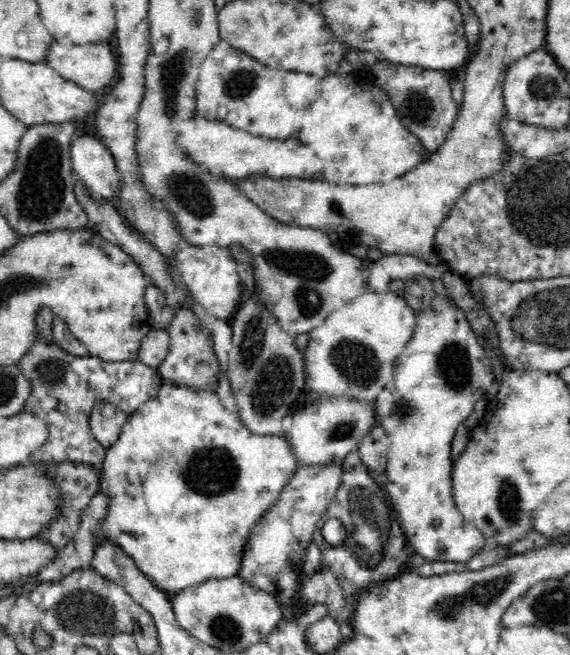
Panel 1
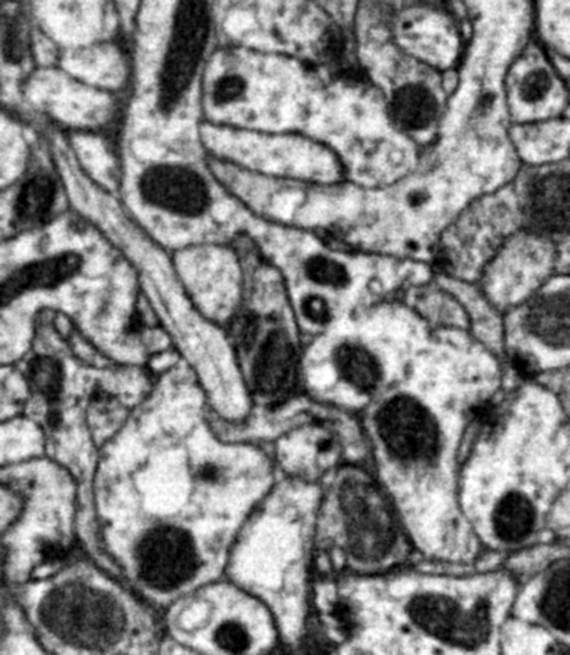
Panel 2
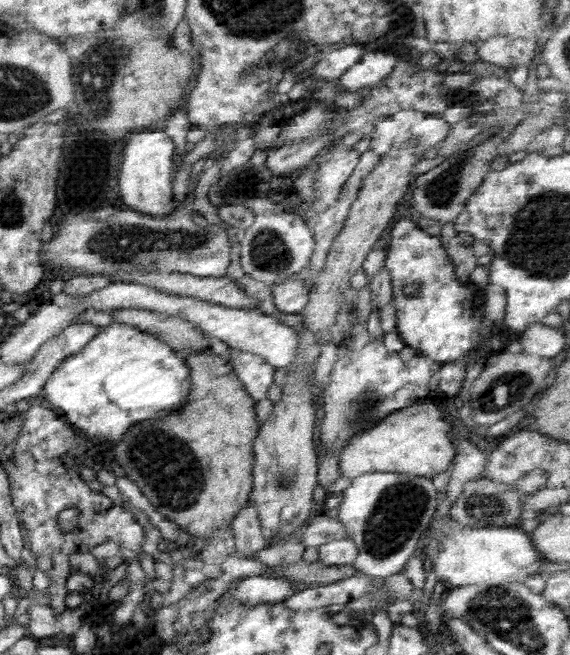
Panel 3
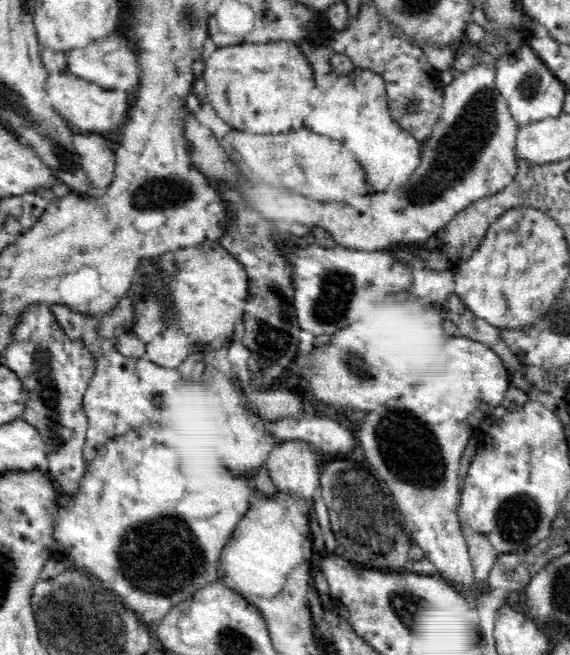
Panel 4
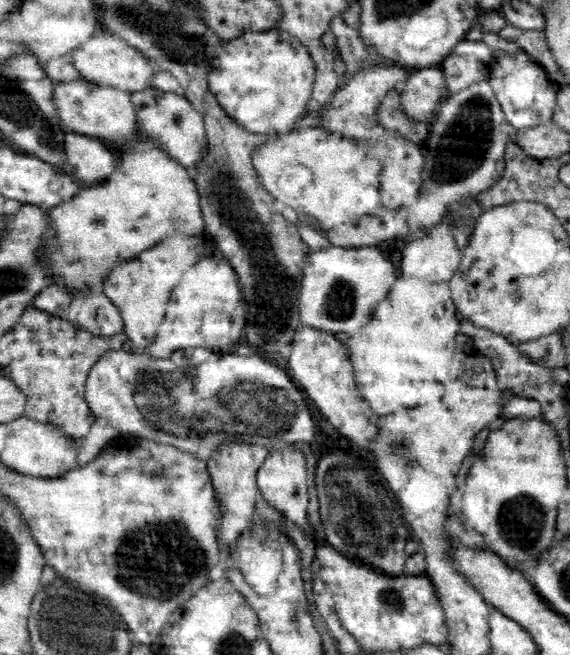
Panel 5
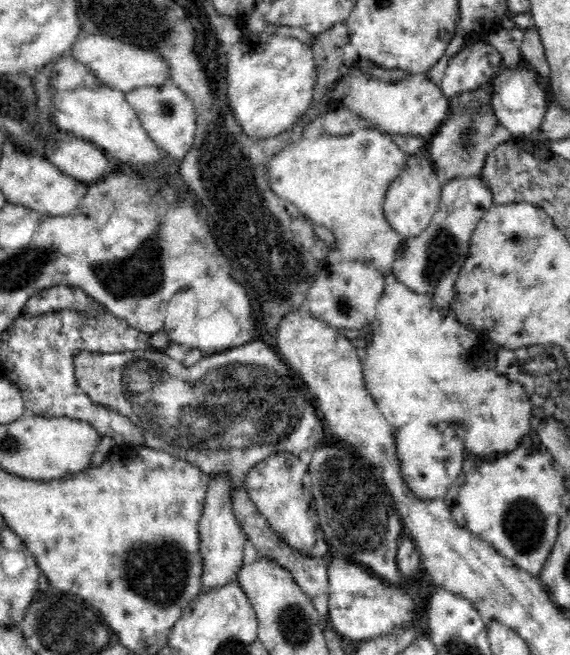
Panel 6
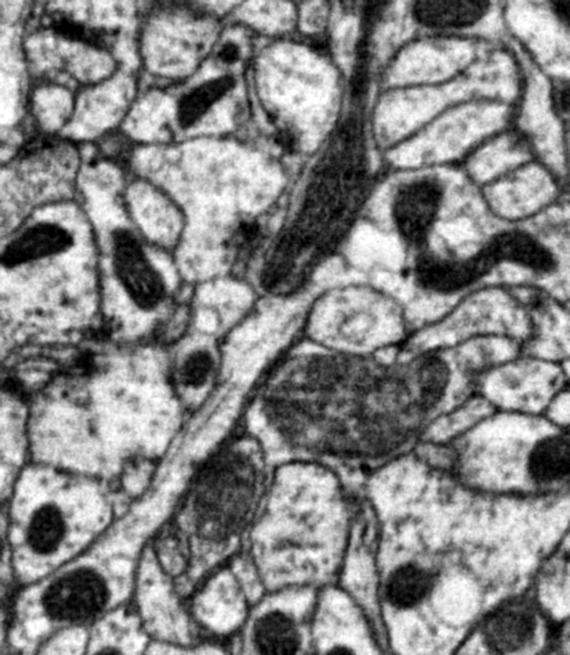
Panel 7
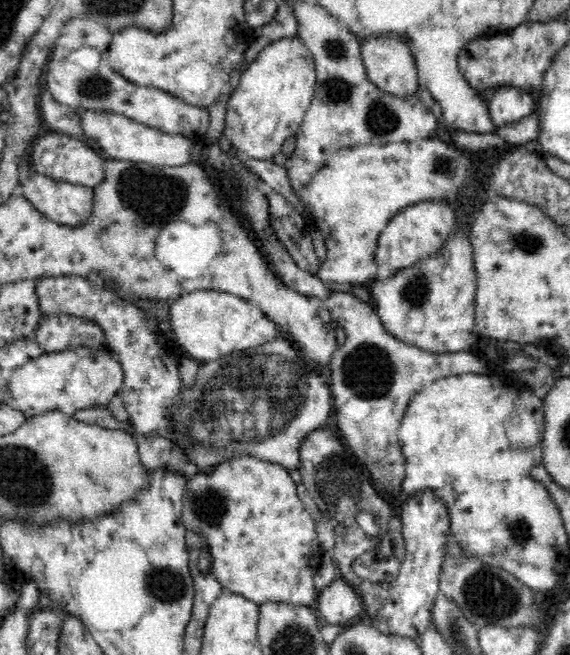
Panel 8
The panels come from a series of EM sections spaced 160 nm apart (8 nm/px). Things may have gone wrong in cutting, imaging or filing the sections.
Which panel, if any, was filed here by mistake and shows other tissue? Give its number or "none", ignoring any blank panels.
3

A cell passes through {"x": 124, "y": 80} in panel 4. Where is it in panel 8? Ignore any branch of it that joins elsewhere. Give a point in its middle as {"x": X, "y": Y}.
{"x": 209, "y": 35}

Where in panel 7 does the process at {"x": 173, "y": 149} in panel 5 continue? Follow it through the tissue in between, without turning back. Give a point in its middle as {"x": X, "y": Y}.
{"x": 398, "y": 114}

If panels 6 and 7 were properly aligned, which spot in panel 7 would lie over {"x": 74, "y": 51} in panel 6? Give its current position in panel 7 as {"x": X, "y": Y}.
{"x": 495, "y": 51}

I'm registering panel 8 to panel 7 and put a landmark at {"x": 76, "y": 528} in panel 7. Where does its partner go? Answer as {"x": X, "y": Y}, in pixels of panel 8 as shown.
{"x": 493, "y": 528}

